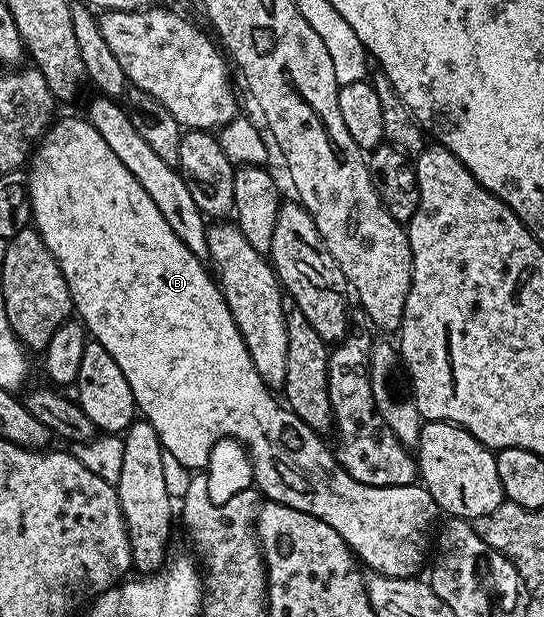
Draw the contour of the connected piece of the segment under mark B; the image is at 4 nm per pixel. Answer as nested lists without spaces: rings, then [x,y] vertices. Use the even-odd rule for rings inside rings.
[[[84,116],[69,117],[66,121],[58,120],[50,124],[45,130],[45,136],[41,138],[27,165],[27,180],[29,182],[29,202],[33,212],[31,221],[38,233],[41,234],[43,243],[47,243],[47,251],[55,255],[59,267],[63,271],[63,279],[67,279],[69,294],[73,300],[73,307],[76,316],[82,325],[85,326],[88,336],[94,341],[98,341],[103,347],[107,347],[107,355],[119,363],[119,371],[123,371],[123,379],[127,379],[127,387],[131,387],[134,406],[139,410],[140,416],[155,427],[155,431],[161,440],[161,448],[166,453],[175,455],[183,467],[191,471],[201,471],[206,468],[212,448],[217,441],[225,438],[233,438],[241,442],[248,450],[249,457],[253,462],[253,480],[262,498],[283,503],[287,507],[295,507],[295,511],[303,511],[307,515],[315,515],[315,519],[323,519],[327,527],[334,529],[353,550],[358,562],[362,566],[368,567],[374,573],[382,573],[388,577],[417,577],[420,574],[421,564],[426,561],[431,553],[431,538],[435,533],[435,526],[438,524],[437,516],[439,510],[435,499],[429,494],[424,484],[414,483],[411,485],[400,485],[399,487],[375,487],[367,483],[359,483],[359,479],[351,479],[347,471],[337,461],[337,454],[332,448],[324,445],[322,434],[312,429],[303,419],[294,415],[293,410],[286,407],[280,400],[276,401],[274,394],[268,385],[259,379],[259,371],[255,371],[255,363],[251,363],[251,355],[247,355],[247,347],[243,343],[243,335],[239,335],[239,327],[235,327],[235,319],[227,307],[225,297],[221,293],[221,286],[217,284],[214,274],[207,268],[206,262],[197,257],[171,231],[171,223],[163,219],[159,207],[151,203],[151,195],[143,191],[143,187],[123,167],[123,163],[107,147],[103,135],[95,131],[95,127]]]

